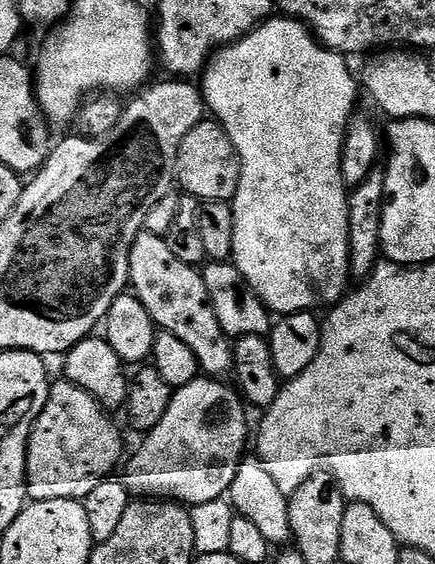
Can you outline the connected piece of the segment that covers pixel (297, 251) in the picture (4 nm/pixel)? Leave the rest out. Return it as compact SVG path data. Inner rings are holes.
M269 18L253 28L246 36L241 36L239 40L232 44L226 44L222 48L217 48L208 62L204 66L202 73L202 91L204 103L207 111L221 124L230 134L230 142L234 142L236 153L240 159L240 181L236 197L230 201L232 213L234 214L234 250L232 251L231 263L242 274L242 278L262 298L262 302L267 306L268 311L273 314L287 314L290 312L306 312L313 307L316 300L316 287L324 284L327 280L336 280L339 276L348 276L348 194L342 178L340 169L340 159L342 158L342 142L348 129L348 122L352 119L356 108L356 86L358 90L358 80L348 69L348 64L343 55L333 52L332 49L324 47L316 39L311 28L299 18L280 18L276 20Z

